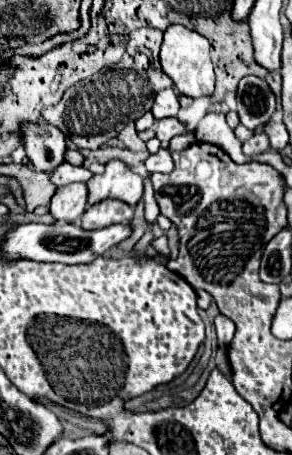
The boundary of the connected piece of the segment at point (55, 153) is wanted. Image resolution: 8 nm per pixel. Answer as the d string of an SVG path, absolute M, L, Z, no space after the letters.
M28 122L22 124L22 136L24 136L24 150L26 158L32 162L36 170L52 172L56 166L64 162L66 152L66 136L52 124L44 122Z

